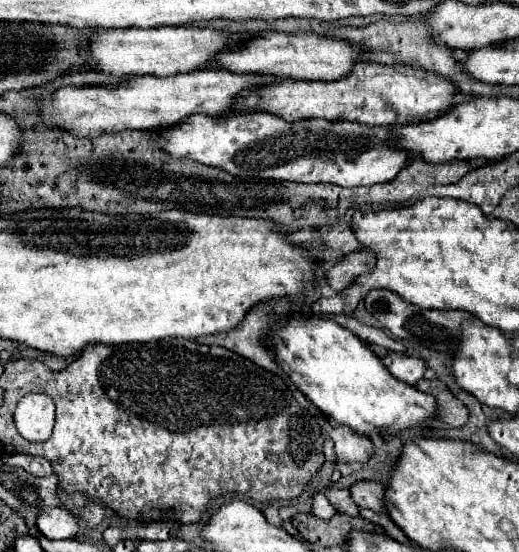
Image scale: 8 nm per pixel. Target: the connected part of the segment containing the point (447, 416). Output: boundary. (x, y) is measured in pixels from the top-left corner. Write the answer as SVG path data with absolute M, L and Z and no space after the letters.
M422 380L416 384L418 390L422 392L430 392L436 400L440 410L440 420L446 422L452 428L462 428L468 422L468 408L446 388L444 382L440 380Z

